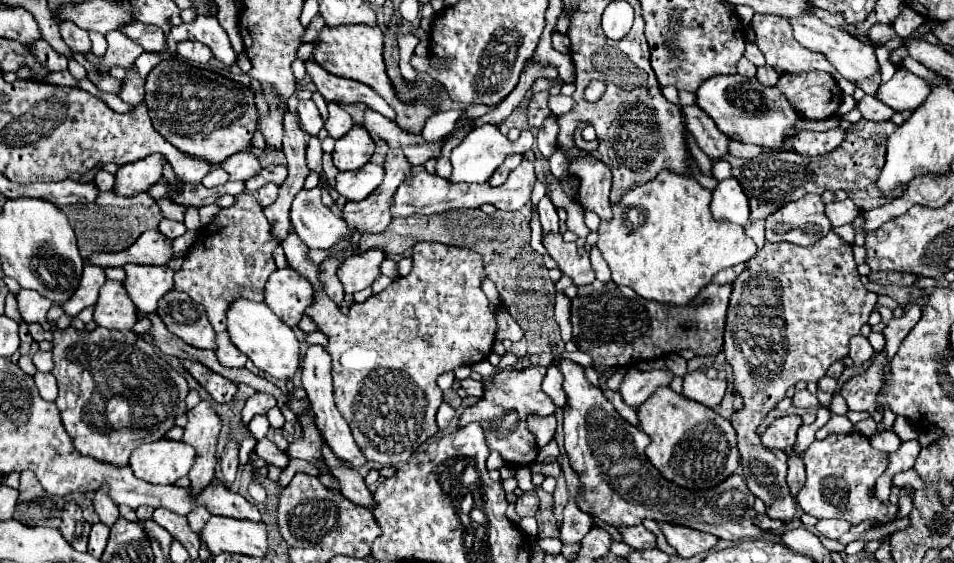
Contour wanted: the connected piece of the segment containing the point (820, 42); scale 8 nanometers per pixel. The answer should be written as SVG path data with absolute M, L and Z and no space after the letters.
M803 16L803 18L795 18L795 20L789 20L791 26L793 26L793 34L795 34L795 40L809 48L809 50L815 50L815 52L823 52L829 62L839 70L839 74L843 78L847 78L849 82L859 82L863 78L873 78L875 74L879 74L879 64L877 64L877 58L875 58L875 46L869 44L869 42L861 42L859 38L843 32L843 30L837 30L837 28L831 28L827 26L823 20L815 18L815 16Z

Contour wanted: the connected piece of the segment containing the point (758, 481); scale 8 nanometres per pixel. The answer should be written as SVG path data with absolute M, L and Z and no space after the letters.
M835 232L823 236L817 244L801 248L789 242L765 242L753 258L745 262L745 270L731 284L731 302L727 308L725 322L725 342L723 352L733 366L735 374L735 392L745 400L745 408L733 414L733 428L737 432L737 446L741 452L743 476L749 490L761 498L767 506L767 516L777 520L793 520L797 512L795 498L789 492L785 482L787 472L787 454L783 450L769 450L761 444L757 436L757 426L763 420L763 414L775 408L775 404L785 398L785 392L795 386L799 380L817 382L825 376L827 368L849 354L849 338L859 334L865 318L869 318L877 294L865 290L861 276L857 272L857 262L853 256L853 244L839 238Z

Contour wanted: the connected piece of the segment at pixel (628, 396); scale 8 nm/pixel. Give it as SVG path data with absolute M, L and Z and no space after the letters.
M637 368L629 370L619 392L623 396L623 400L629 406L639 406L641 402L645 402L657 388L661 386L669 386L673 382L673 372L671 370L649 370L649 372L641 372Z

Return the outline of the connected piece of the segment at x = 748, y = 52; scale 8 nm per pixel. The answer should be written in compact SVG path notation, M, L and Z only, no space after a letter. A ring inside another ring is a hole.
M747 42L747 48L745 48L745 56L755 64L755 66L764 66L766 65L765 60L763 60L763 54L761 50L755 46L755 44L749 44Z

